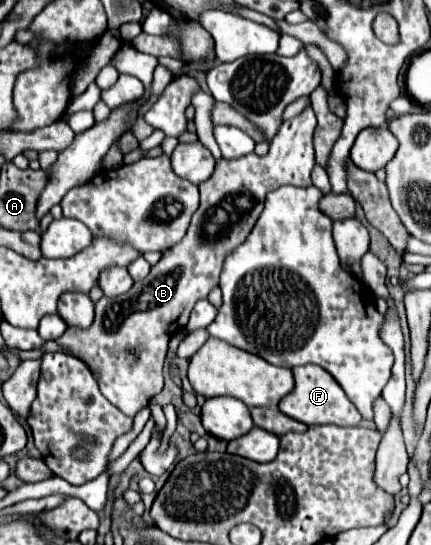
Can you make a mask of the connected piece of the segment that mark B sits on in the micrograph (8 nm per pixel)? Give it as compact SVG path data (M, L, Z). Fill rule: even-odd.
M305 107L297 117L287 119L281 123L275 139L271 141L269 153L265 157L257 157L255 153L243 155L239 159L219 159L215 173L211 179L199 185L201 191L201 205L193 213L191 225L187 235L179 241L179 245L163 251L157 265L151 267L147 279L135 283L127 295L121 297L103 297L95 303L95 321L89 329L69 327L59 339L57 345L73 357L79 357L87 363L91 373L97 375L97 383L101 393L125 415L135 417L151 397L155 397L163 389L163 363L167 353L167 343L173 333L187 325L189 313L199 299L207 299L209 291L219 285L219 275L223 269L223 259L231 253L243 239L247 239L249 231L253 229L257 217L261 215L265 193L277 189L281 185L295 185L307 187L311 185L311 169L315 167L313 155L313 109Z

